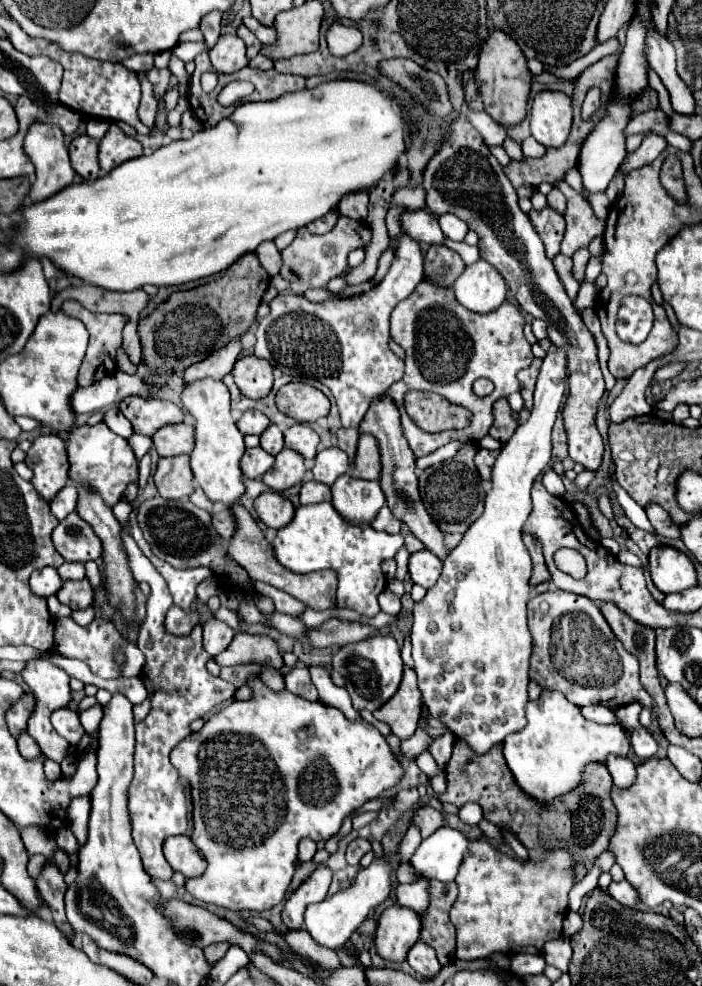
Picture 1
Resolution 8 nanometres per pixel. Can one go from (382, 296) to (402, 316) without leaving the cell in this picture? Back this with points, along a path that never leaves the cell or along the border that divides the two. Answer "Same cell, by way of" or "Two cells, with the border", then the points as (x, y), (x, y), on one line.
Two cells, with the border (390, 339), (390, 317), (392, 311), (395, 309), (395, 306), (399, 304), (399, 302), (406, 300), (415, 291), (415, 288), (424, 280)

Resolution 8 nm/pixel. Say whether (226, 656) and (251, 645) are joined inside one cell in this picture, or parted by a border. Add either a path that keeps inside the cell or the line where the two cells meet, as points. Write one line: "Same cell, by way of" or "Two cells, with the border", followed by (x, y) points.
Same cell, by way of (239, 653)

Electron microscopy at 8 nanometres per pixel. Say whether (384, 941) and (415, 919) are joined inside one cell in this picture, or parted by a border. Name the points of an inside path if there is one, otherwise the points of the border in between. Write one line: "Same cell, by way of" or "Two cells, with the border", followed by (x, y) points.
Same cell, by way of (398, 927)

